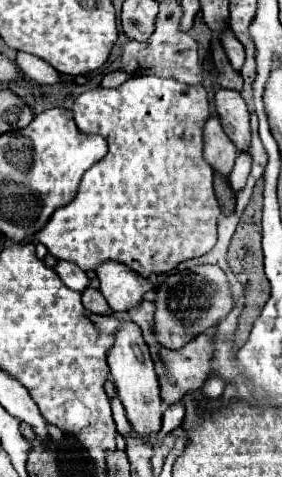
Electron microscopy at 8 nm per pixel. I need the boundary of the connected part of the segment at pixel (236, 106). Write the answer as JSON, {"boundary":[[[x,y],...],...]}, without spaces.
{"boundary":[[[221,89],[215,93],[215,107],[223,125],[225,135],[233,141],[237,151],[249,151],[251,145],[251,125],[249,107],[237,91]]]}

